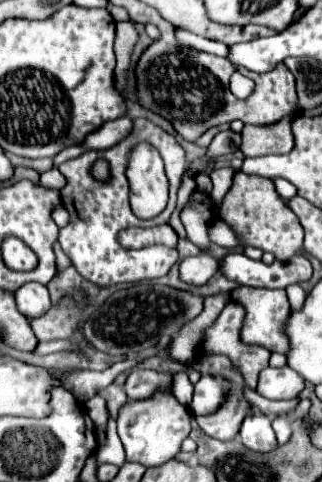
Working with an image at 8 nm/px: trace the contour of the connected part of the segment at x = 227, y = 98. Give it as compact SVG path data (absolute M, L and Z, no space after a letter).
M161 19L161 39L159 39L159 47L149 49L141 55L139 65L137 65L137 89L139 89L139 99L141 105L145 109L151 109L159 115L163 115L165 119L169 119L175 127L175 131L185 137L187 141L195 141L197 137L201 137L205 133L205 129L217 127L223 124L230 124L231 121L239 120L245 125L269 125L281 121L283 117L291 115L297 111L297 93L295 93L295 77L291 75L291 71L287 67L277 67L269 73L255 73L255 91L249 99L241 101L237 99L231 91L229 91L229 77L233 71L239 71L241 67L235 67L231 61L217 57L217 55L209 55L209 53L201 53L195 49L189 49L185 45L181 45L175 39L175 29L169 21Z

